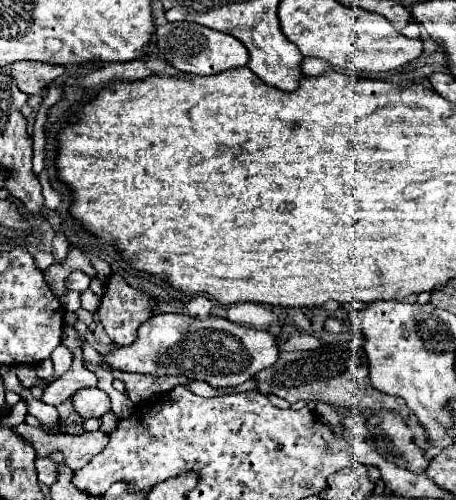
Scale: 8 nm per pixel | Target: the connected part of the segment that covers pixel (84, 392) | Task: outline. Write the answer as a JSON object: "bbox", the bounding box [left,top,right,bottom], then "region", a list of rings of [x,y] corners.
{"bbox":[73,387,111,417],"region":[[[87,387],[77,391],[73,397],[73,409],[83,417],[101,417],[103,413],[111,411],[111,401],[107,393],[103,393],[99,387]]]}

